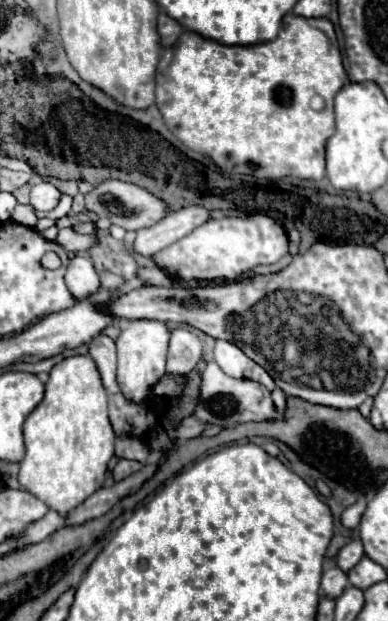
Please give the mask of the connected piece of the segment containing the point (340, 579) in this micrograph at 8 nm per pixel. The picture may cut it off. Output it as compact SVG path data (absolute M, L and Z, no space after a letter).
M333 566L333 568L329 568L329 570L323 572L323 578L321 578L321 592L323 592L325 596L337 598L347 586L349 586L347 574L345 574L341 568Z

